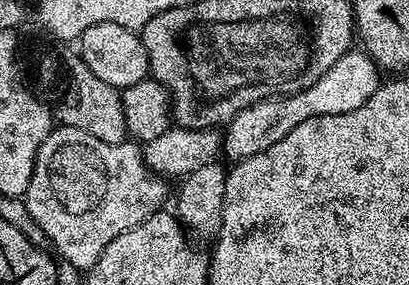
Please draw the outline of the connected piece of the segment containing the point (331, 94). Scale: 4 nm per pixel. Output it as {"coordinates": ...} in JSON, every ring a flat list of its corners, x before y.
{"coordinates":[[352,48,325,75,313,80,307,90,277,94,273,98,254,102,249,108,233,115,231,121,226,123,221,138,222,153,227,153,232,163,242,162,257,152,265,152,265,148,277,144,277,140,285,140,285,136,289,136,289,132,293,132,293,128,305,120,356,111,365,104,365,100,373,96,373,92,379,90,380,85,381,71,376,63,362,50]]}

